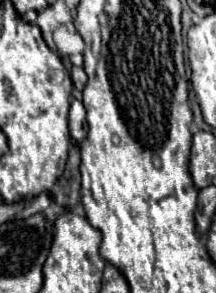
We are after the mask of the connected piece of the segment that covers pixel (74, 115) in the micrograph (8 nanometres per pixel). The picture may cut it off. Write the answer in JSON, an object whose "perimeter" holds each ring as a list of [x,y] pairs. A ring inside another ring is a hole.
{"perimeter":[[[79,99],[71,101],[71,111],[69,111],[69,131],[75,141],[83,141],[87,135],[87,123],[85,123],[85,107]]]}

